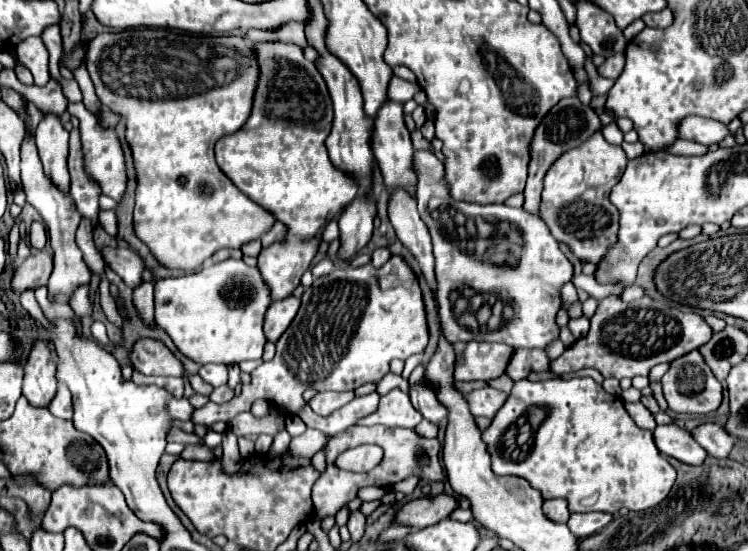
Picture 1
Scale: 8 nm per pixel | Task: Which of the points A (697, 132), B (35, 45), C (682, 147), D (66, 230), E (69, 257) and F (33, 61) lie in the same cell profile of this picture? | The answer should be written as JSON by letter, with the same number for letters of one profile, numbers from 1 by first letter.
{"A":1,"B":2,"C":3,"D":4,"E":4,"F":2}

